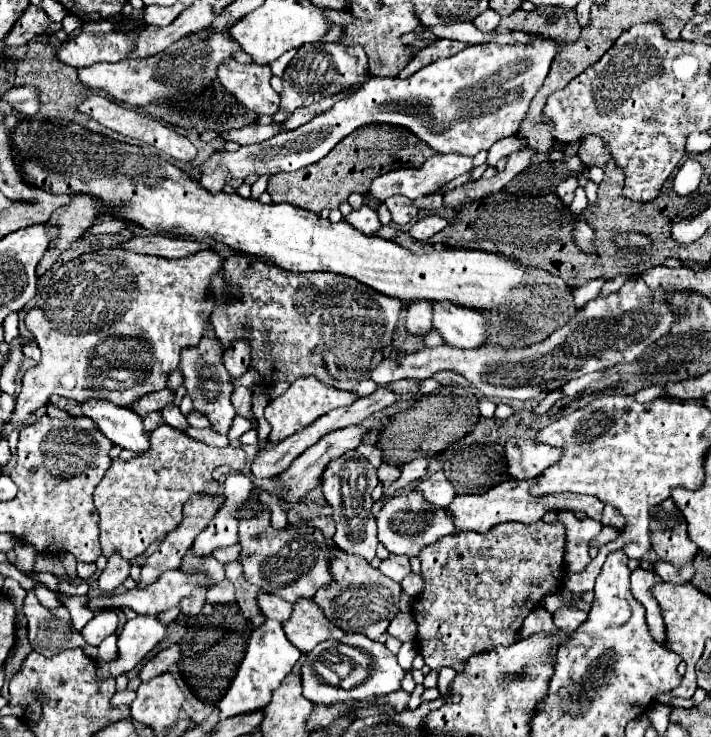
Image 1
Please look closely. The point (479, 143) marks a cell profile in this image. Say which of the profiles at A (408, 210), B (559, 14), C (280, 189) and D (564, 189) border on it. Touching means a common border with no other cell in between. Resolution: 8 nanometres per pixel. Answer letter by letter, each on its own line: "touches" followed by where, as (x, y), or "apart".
A: apart
B: touches (548, 36)
C: touches (351, 132)
D: apart

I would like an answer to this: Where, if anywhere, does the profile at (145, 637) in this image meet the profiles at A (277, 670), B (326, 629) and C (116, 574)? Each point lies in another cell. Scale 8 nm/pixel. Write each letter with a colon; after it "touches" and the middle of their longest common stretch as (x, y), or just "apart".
A: apart
B: apart
C: apart

